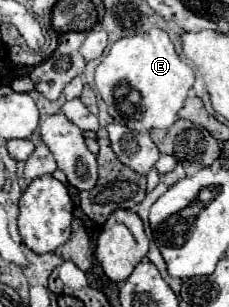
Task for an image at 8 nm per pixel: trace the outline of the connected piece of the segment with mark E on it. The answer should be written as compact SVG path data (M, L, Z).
M166 20L166 24L168 24L168 30L152 28L150 32L144 32L144 34L120 38L96 68L94 82L96 82L96 88L98 88L104 104L108 106L110 116L114 118L114 122L124 124L134 132L148 132L152 128L170 128L178 120L178 112L182 110L184 100L188 100L188 92L208 93L202 74L182 52L180 34L185 31L180 30L174 22Z

